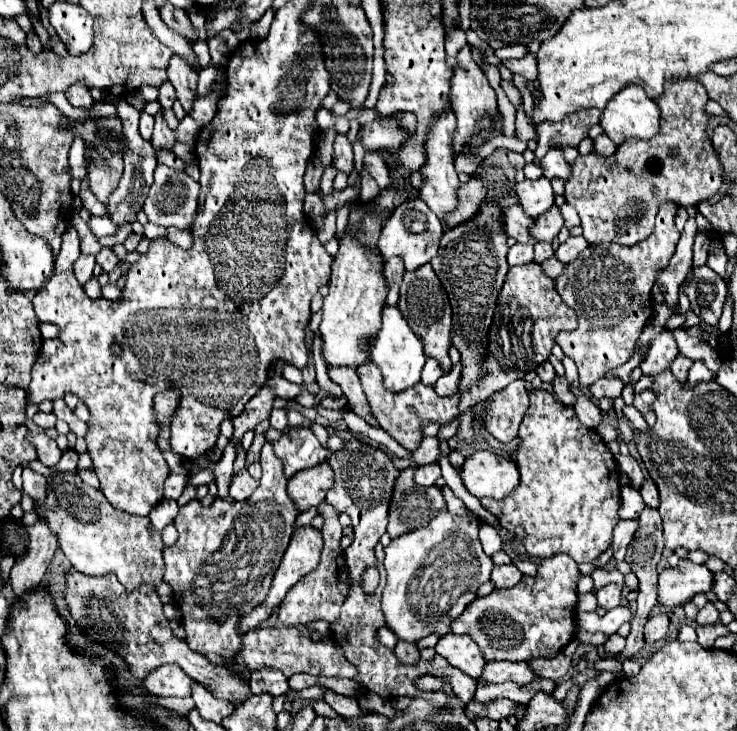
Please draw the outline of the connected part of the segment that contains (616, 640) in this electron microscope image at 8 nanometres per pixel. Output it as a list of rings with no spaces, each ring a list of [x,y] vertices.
[[[613,634],[607,642],[605,642],[605,656],[607,658],[615,658],[621,650],[623,650],[623,646],[625,646],[625,638],[621,638],[619,634]]]

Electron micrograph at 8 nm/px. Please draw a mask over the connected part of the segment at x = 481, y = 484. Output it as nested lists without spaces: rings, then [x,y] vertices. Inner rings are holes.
[[[479,450],[463,464],[463,484],[477,498],[489,496],[501,500],[515,492],[521,484],[521,476],[511,458]]]

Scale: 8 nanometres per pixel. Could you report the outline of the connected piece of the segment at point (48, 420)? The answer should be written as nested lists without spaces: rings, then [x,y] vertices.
[[[37,412],[35,416],[33,416],[33,422],[37,424],[37,426],[41,426],[41,428],[53,428],[55,426],[55,414],[53,412]]]

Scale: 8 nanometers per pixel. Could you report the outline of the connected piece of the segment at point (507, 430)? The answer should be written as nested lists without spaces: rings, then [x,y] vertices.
[[[517,380],[511,382],[501,392],[491,396],[491,402],[481,410],[485,418],[487,430],[499,442],[507,444],[517,436],[517,428],[529,408],[529,396],[525,390],[525,382]]]

